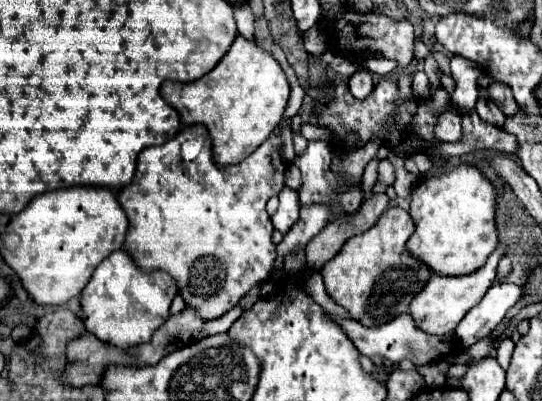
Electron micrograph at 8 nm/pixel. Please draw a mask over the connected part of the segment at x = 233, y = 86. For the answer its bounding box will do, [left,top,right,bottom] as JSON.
[160,35,290,167]

